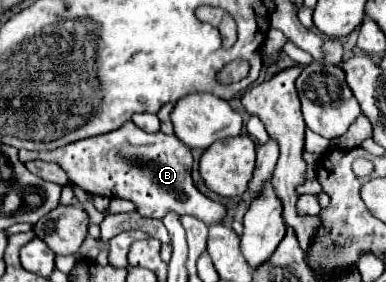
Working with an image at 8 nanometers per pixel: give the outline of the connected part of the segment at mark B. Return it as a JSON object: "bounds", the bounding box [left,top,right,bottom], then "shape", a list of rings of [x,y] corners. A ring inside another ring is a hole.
{"bounds":[20,123,224,225],"shape":[[[128,123],[122,129],[88,137],[82,141],[74,141],[70,145],[58,147],[54,151],[26,151],[20,149],[20,161],[30,159],[44,159],[58,163],[70,181],[80,185],[90,195],[104,195],[104,197],[118,197],[132,201],[136,211],[142,217],[150,219],[164,219],[168,213],[192,215],[202,219],[204,223],[212,225],[222,221],[224,205],[210,201],[204,197],[192,183],[192,153],[176,135],[154,133],[150,139],[138,131],[134,123]]]}

